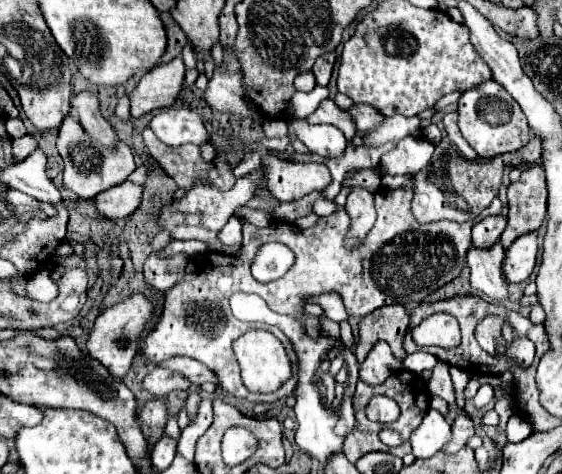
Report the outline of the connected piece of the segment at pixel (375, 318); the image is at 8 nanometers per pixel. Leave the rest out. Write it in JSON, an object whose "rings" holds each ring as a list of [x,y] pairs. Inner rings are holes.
{"rings":[[[389,304],[363,316],[359,322],[359,342],[355,348],[357,362],[361,364],[375,346],[375,342],[379,340],[385,340],[393,348],[393,354],[397,358],[405,358],[407,354],[401,342],[407,326],[409,326],[409,316],[403,304]]]}

